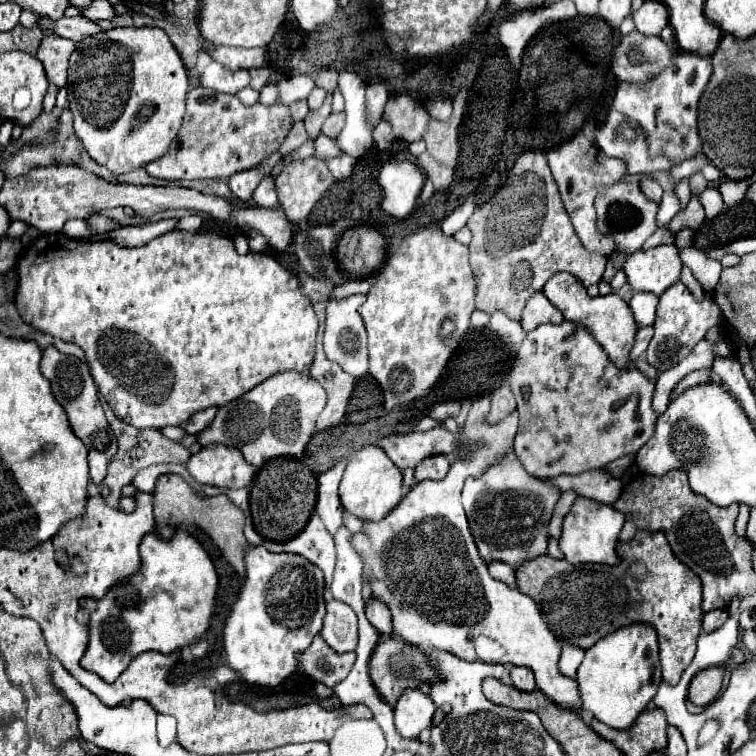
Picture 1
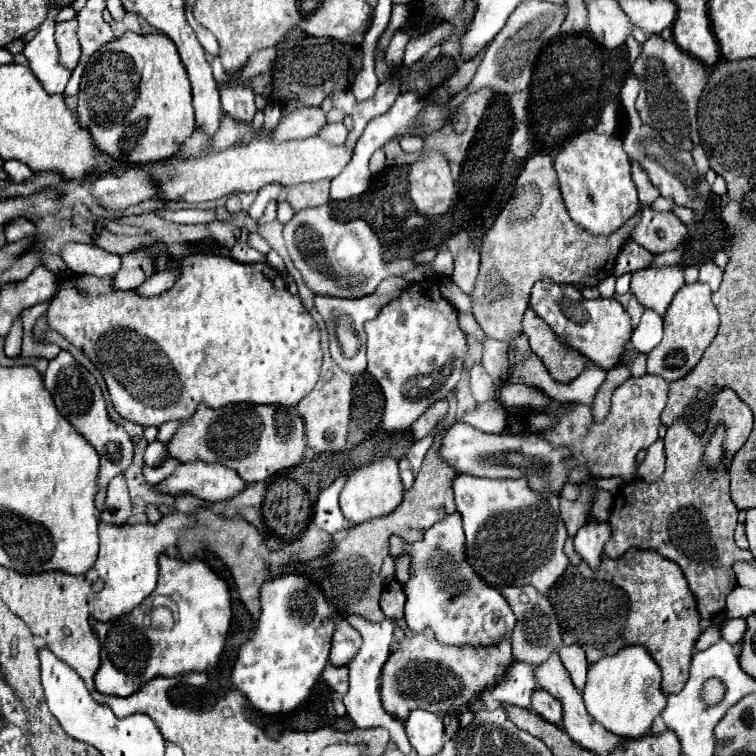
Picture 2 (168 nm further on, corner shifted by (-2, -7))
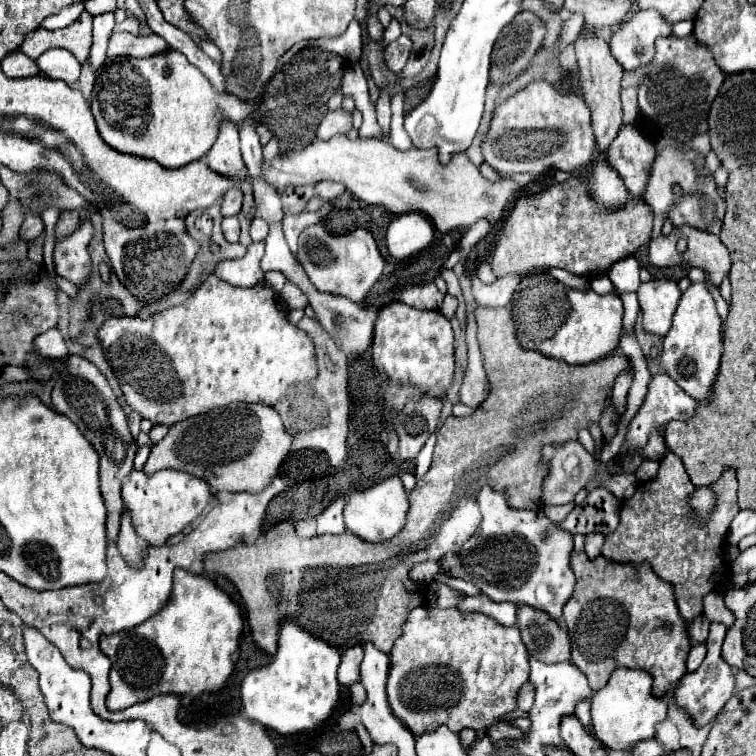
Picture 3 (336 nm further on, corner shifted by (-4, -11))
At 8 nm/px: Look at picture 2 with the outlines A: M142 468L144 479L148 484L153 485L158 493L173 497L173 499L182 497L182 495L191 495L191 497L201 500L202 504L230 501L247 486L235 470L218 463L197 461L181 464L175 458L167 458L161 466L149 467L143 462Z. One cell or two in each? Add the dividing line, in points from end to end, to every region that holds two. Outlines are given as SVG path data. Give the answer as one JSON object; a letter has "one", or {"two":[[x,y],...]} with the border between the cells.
{"A":{"two":[[180,464],[166,477],[152,484]]}}

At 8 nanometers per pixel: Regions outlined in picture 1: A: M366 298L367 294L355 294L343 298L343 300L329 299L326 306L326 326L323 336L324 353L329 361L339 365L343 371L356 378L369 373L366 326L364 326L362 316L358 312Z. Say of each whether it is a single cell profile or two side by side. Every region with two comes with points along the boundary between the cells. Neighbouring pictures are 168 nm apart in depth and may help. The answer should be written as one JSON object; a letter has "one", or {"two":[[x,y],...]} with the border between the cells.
{"A":"one"}

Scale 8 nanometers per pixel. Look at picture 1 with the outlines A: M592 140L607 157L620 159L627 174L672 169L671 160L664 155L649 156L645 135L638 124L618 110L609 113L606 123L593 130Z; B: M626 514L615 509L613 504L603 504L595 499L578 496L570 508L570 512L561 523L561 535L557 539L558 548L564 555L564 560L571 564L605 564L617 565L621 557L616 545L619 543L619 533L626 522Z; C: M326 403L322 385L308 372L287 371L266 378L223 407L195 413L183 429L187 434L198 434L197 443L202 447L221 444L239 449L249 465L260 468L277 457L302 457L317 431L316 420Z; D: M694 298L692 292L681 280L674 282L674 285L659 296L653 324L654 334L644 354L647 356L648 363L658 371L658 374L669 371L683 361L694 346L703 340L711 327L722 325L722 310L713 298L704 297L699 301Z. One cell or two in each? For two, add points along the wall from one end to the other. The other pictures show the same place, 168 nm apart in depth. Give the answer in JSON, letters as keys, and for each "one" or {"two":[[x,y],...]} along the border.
{"A":"one","B":"one","C":{"two":[[219,408],[209,425],[198,434]]},"D":"one"}

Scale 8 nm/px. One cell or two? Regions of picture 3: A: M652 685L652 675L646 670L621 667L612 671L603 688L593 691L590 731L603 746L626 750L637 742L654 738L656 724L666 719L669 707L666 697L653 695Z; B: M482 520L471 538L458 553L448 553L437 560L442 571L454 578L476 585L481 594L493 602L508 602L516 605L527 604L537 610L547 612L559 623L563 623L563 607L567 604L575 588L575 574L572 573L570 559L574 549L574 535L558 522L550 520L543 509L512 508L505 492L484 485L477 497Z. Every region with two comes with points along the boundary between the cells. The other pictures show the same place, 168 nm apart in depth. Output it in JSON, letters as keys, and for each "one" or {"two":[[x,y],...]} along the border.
{"A":"one","B":"one"}

